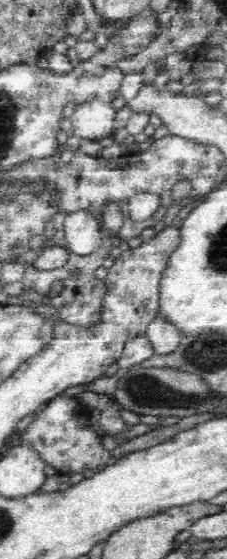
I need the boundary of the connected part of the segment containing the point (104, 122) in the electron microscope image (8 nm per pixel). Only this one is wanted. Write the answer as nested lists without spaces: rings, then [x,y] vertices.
[[[93,99],[78,103],[69,118],[72,131],[81,138],[98,140],[115,130],[116,111],[111,101]]]

